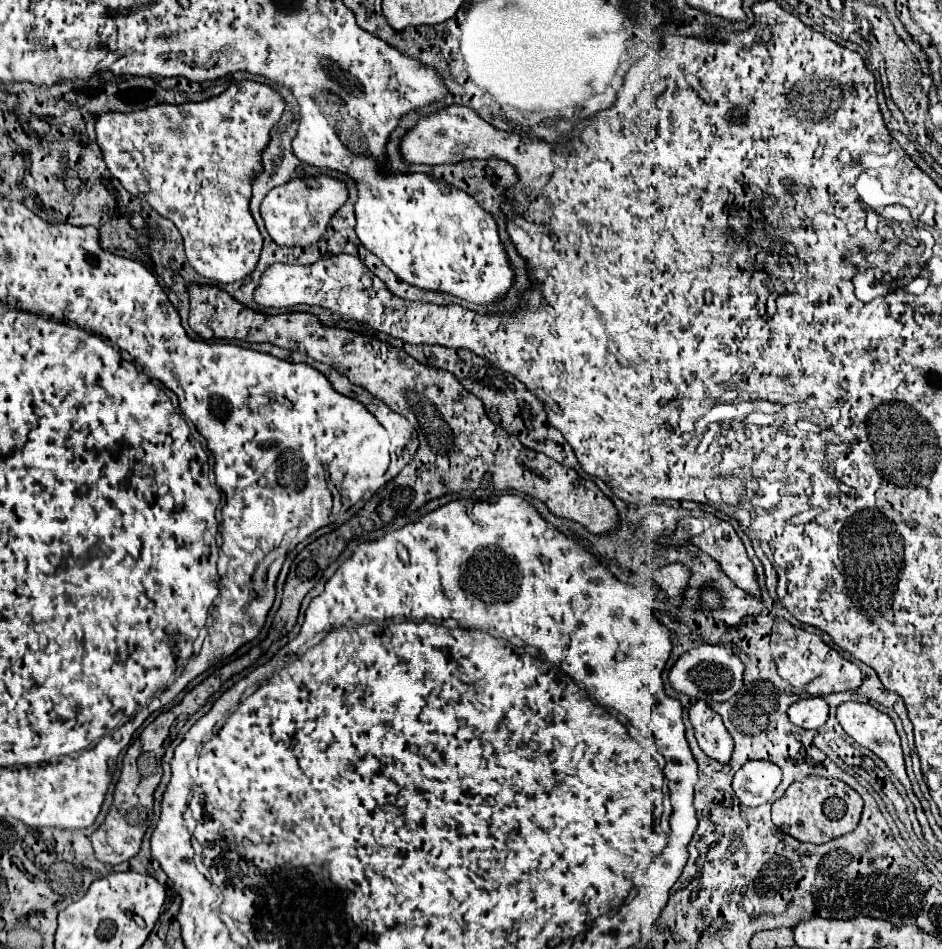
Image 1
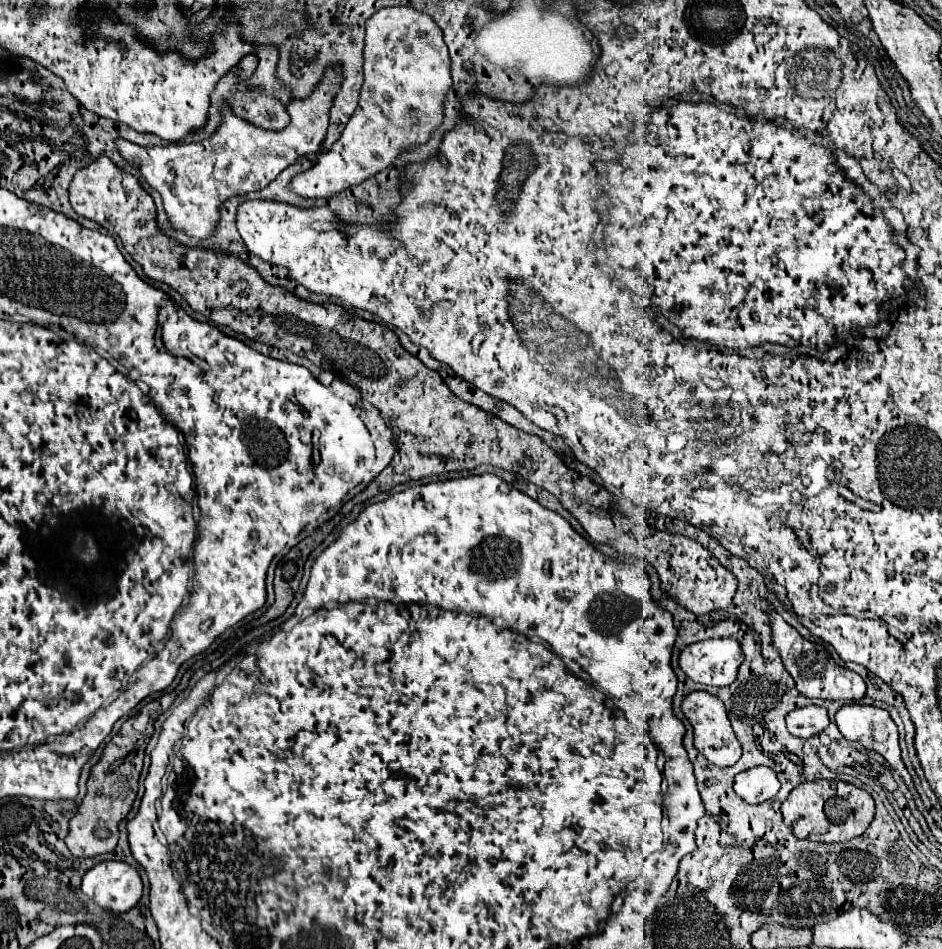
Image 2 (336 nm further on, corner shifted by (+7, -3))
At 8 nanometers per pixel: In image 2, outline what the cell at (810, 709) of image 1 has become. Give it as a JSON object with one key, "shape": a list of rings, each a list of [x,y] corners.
{"shape":[[[808,705],[802,709],[794,709],[786,715],[786,725],[792,735],[798,737],[812,737],[826,729],[828,725],[828,711],[820,705]]]}

